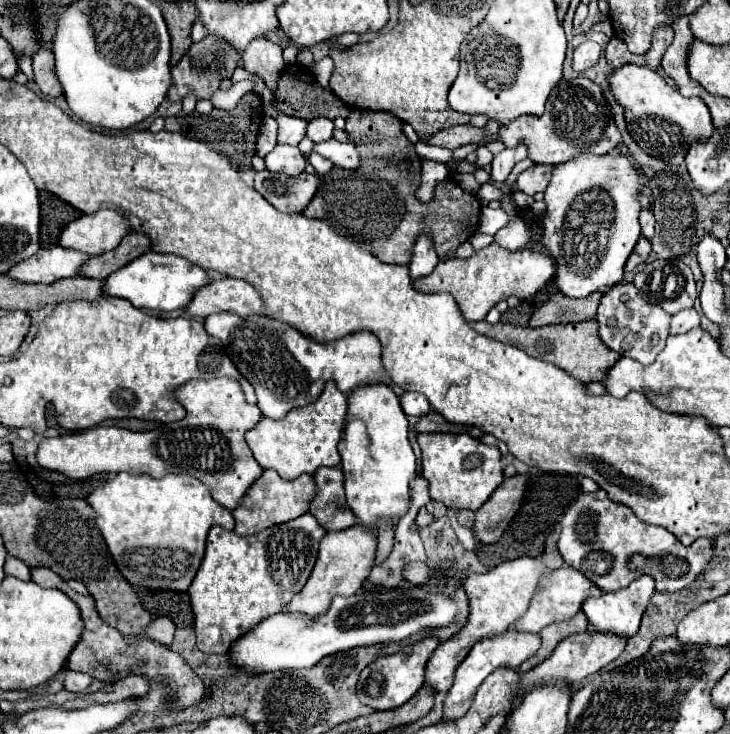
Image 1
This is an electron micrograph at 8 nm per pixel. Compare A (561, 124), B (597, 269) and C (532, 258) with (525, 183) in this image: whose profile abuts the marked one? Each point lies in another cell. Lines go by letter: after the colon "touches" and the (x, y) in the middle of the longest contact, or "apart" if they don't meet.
A: touches (544, 164)
B: touches (549, 180)
C: apart

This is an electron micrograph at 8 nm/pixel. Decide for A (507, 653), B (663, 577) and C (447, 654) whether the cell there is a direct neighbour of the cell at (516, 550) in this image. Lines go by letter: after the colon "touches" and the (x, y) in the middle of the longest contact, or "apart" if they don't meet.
A: apart
B: touches (567, 508)
C: touches (514, 559)

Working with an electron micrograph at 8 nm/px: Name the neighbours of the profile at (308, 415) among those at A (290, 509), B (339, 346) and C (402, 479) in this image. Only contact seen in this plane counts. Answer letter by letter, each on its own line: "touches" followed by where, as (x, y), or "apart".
A: touches (287, 478)
B: touches (311, 402)
C: touches (342, 431)

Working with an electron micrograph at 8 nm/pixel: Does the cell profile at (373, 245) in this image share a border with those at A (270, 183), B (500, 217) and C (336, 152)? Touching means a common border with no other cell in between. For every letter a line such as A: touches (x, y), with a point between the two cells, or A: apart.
A: touches (315, 194)
B: touches (478, 221)
C: touches (355, 168)

